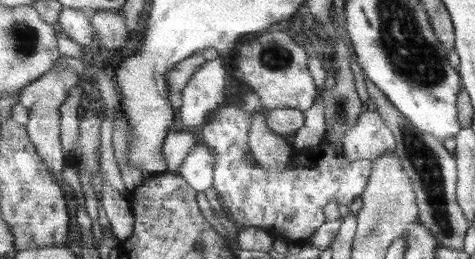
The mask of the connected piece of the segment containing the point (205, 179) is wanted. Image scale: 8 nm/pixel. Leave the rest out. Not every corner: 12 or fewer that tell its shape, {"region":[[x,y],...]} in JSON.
{"region":[[196,144],[179,173],[196,191],[214,188],[215,149]]}

